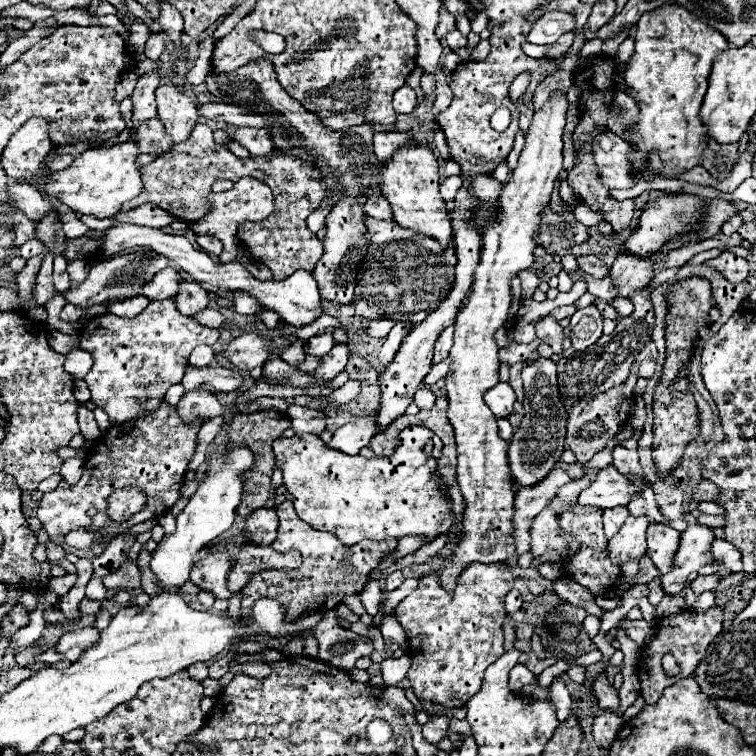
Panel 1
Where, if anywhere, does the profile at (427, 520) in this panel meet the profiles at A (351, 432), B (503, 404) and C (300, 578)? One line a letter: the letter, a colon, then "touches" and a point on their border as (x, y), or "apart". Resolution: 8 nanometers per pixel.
A: touches (341, 450)
B: apart
C: touches (334, 534)

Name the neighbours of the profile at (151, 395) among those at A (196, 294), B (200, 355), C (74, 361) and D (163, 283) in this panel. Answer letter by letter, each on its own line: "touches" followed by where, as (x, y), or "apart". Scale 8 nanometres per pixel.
A: touches (179, 310)
B: touches (196, 346)
C: touches (93, 359)
D: touches (162, 299)

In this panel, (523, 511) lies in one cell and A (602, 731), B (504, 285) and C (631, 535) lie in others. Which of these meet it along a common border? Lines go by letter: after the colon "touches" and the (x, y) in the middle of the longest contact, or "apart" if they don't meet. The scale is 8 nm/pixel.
A: apart
B: touches (514, 525)
C: apart

